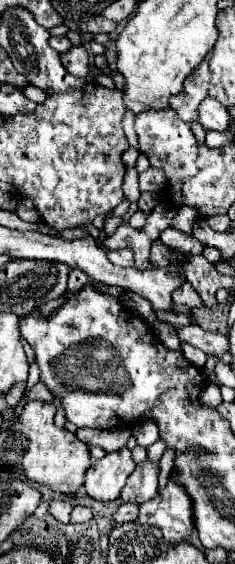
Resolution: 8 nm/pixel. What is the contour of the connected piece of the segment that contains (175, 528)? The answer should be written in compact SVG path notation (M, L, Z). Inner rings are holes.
M170 478L156 498L140 504L138 522L158 526L168 544L186 540L194 530L188 494Z

